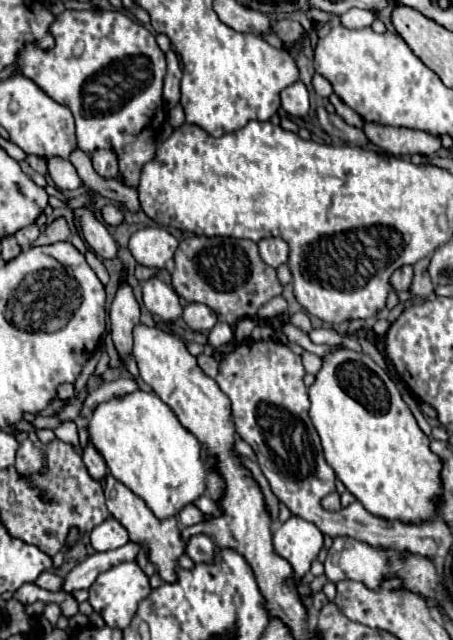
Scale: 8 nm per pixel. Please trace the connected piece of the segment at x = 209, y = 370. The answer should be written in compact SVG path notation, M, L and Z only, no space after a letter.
M199 354L199 356L197 356L197 364L199 364L199 368L203 370L203 374L207 374L209 378L215 378L215 372L219 370L219 362L217 362L213 356Z

